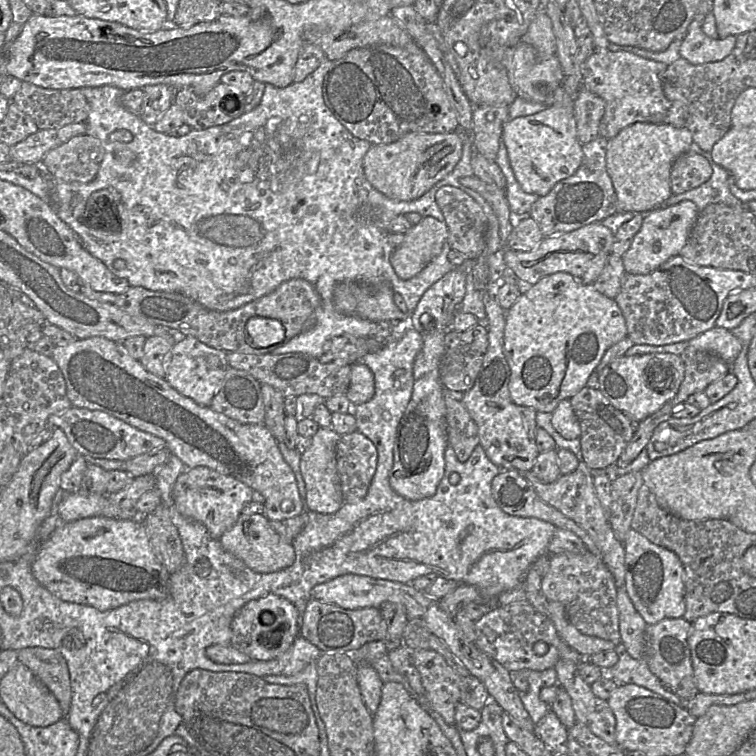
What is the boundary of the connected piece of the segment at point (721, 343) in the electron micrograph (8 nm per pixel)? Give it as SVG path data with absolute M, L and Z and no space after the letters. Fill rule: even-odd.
M716 326L689 340L688 346L716 354L730 367L742 349L741 341L730 330Z

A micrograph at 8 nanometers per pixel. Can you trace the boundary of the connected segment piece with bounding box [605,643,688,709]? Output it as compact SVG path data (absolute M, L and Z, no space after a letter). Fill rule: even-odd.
M618 644L614 651L618 655L618 662L606 671L606 674L619 685L635 684L644 687L666 700L686 709L688 701L684 701L668 691L660 680L650 671L645 659L634 659L627 652L623 644Z

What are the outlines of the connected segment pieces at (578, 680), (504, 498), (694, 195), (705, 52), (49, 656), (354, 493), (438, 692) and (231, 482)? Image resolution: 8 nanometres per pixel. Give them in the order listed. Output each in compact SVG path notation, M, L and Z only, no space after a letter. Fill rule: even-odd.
M560 658L554 666L557 685L570 696L576 722L586 725L589 730L610 745L616 745L616 719L607 700L594 695L578 672L578 663Z
M502 470L492 480L492 494L498 506L507 514L517 517L534 517L552 523L557 528L575 533L593 554L602 557L602 553L592 537L576 522L565 516L555 507L544 502L535 491L533 485L518 470Z
M694 142L690 151L705 157L712 167L712 175L708 181L701 186L684 192L682 194L672 194L663 204L662 207L676 205L682 201L692 201L696 204L699 212L709 204L721 203L731 207L745 206L730 191L728 186L728 177L730 173L720 165L716 164L710 152L702 150Z
M698 13L689 25L681 42L680 57L694 65L717 62L727 57L735 48L736 36L712 39L701 28L706 15Z
M27 647L18 650L18 663L25 665L51 691L65 716L70 707L72 690L63 655L54 649Z
M360 432L344 434L336 445L336 466L346 502L363 499L376 472L378 453L373 442Z
M414 650L412 661L419 672L427 703L448 725L454 726L455 708L460 702L462 676L434 650Z
M205 466L187 468L173 488L175 507L183 516L203 524L209 534L220 539L236 523L242 509L252 501L253 489L232 476L221 474Z

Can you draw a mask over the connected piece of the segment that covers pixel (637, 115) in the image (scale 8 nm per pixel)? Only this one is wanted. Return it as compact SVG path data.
M596 49L583 64L582 78L583 87L605 102L599 135L612 139L622 129L636 122L686 127L686 108L681 102L668 100L664 94L663 76L666 70L666 64L631 52Z

